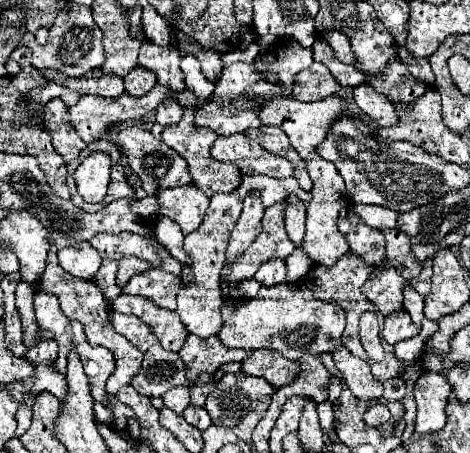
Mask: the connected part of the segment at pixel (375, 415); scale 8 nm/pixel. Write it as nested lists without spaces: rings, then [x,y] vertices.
[[[370,406],[368,412],[364,414],[364,420],[370,426],[380,426],[380,424],[390,420],[390,412],[388,412],[386,406]]]

